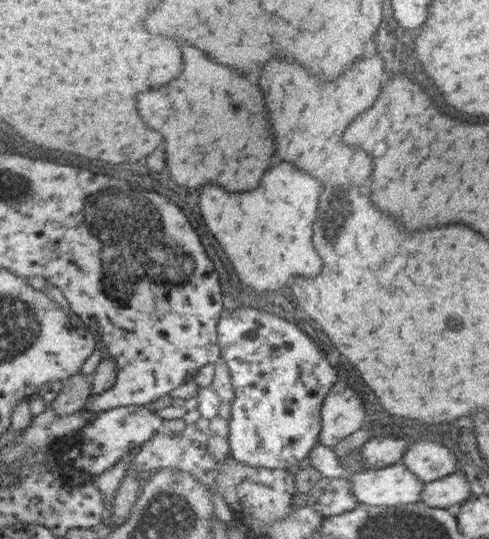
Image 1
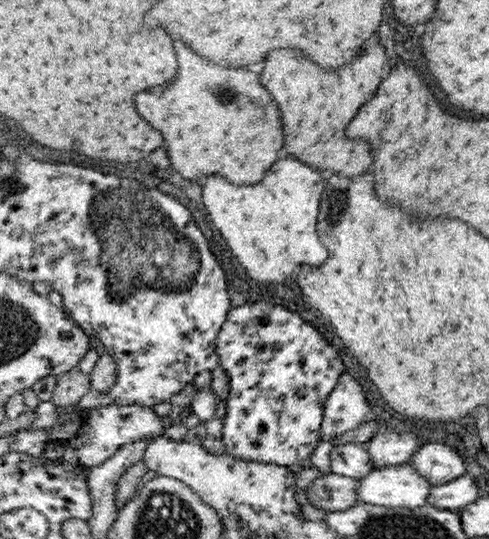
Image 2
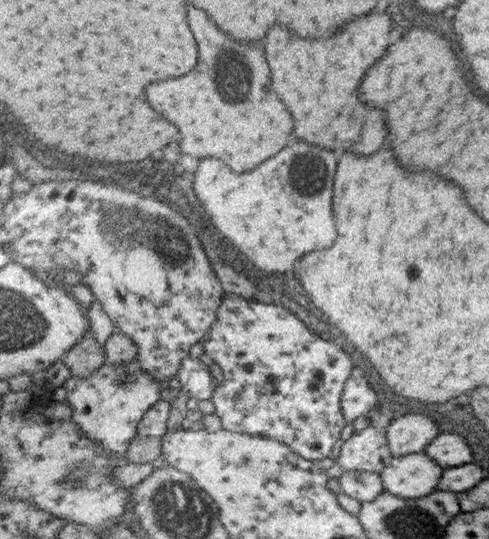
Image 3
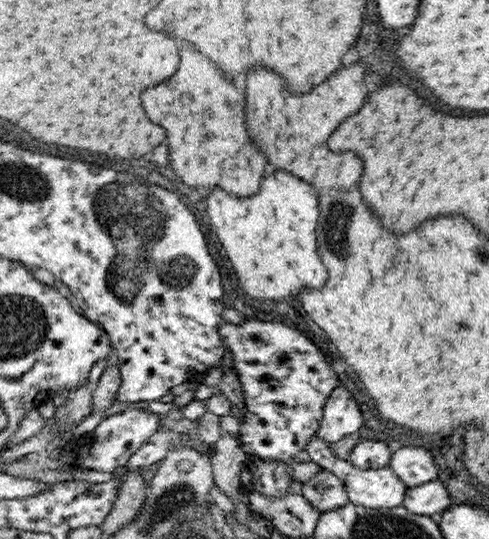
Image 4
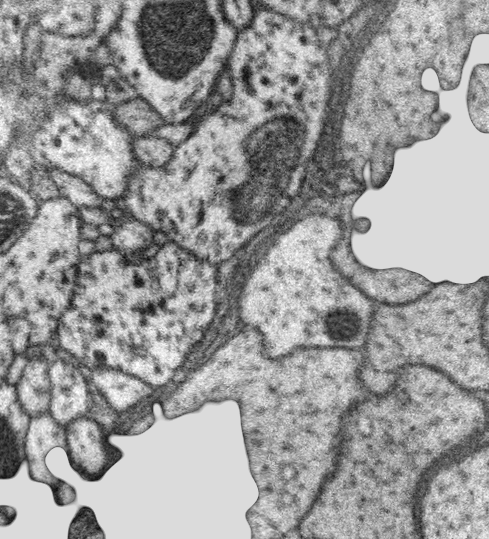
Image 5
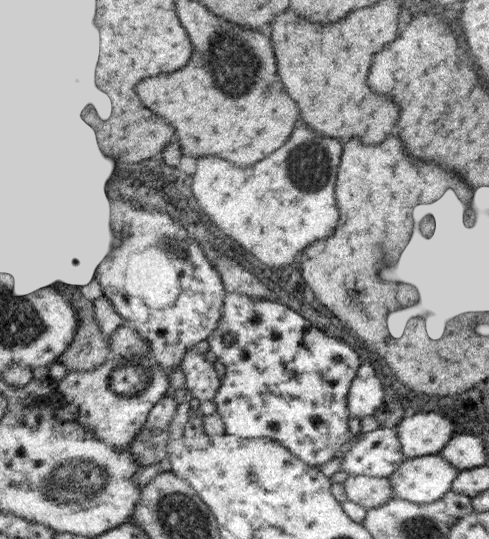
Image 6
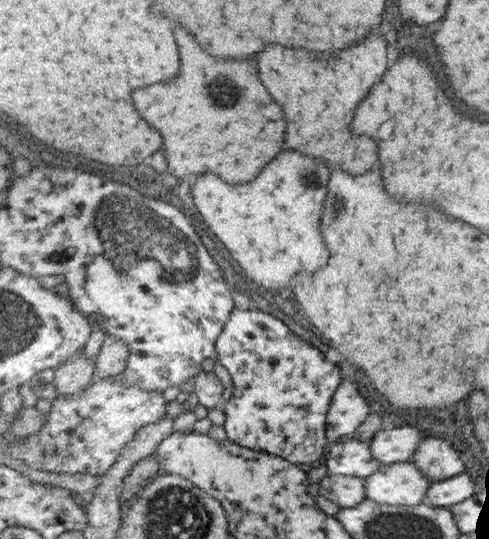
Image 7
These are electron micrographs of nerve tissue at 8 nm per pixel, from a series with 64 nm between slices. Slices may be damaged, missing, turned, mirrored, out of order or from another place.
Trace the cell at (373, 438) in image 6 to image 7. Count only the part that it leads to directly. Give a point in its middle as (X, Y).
(349, 457)

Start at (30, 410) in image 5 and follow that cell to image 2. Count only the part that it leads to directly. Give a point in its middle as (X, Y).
(333, 493)

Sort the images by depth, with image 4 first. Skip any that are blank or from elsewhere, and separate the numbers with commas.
4, 1, 2, 7, 5, 3, 6

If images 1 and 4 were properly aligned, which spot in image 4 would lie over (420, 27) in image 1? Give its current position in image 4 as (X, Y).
(418, 23)

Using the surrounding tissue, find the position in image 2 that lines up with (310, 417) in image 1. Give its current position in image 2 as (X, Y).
(307, 412)

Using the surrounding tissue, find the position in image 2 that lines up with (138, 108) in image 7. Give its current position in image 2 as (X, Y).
(140, 108)

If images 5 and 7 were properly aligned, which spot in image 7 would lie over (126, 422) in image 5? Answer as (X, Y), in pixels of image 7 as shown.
(384, 399)

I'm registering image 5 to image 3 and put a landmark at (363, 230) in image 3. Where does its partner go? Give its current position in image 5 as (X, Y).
(293, 387)

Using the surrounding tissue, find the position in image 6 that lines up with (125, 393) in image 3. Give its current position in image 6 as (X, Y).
(127, 396)

